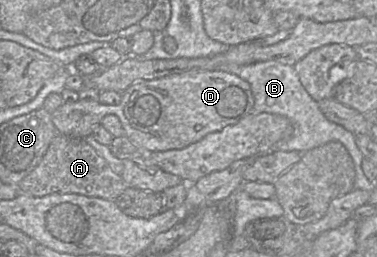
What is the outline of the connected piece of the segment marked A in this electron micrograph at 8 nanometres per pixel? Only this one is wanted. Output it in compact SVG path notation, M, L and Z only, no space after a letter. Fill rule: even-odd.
M57 134L50 142L40 163L19 183L18 187L19 193L37 197L53 193L75 193L115 200L128 186L84 139Z

